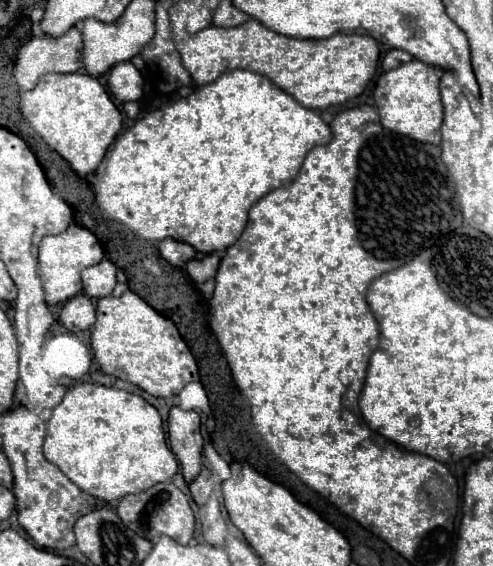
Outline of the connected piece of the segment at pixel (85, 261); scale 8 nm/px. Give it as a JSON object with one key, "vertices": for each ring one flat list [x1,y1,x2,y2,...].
{"vertices":[[72,222,62,234,44,236,38,246,38,268,40,268,40,276,42,276,42,284,46,292,46,302,58,304,82,292,82,280,80,280,82,268,98,264,102,256,104,254,102,254,98,238,82,224]]}

